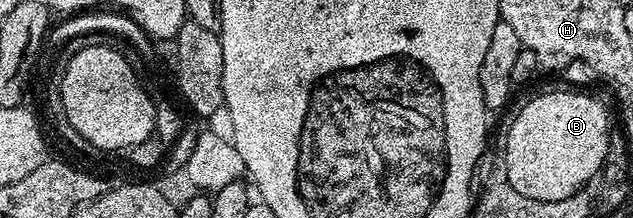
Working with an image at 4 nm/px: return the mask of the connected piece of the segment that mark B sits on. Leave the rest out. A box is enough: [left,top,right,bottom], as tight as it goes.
[502,91,609,201]

